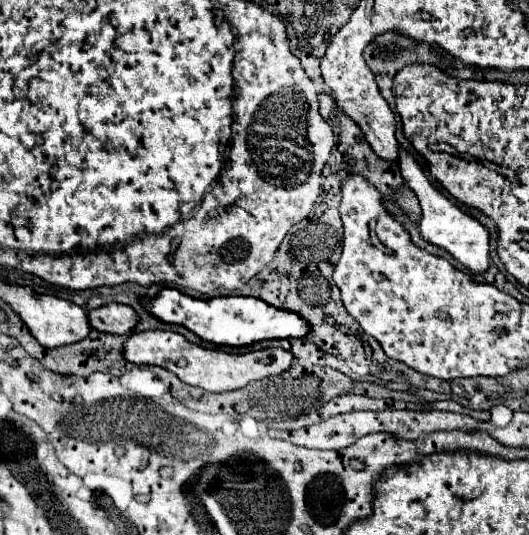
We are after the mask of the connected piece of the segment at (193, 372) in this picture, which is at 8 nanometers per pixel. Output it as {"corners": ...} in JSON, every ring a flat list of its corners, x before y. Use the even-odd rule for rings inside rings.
{"corners":[[164,330,132,332,128,342,124,344,124,356,132,364,154,364,154,366,166,368,166,370,174,372,182,382,200,386,208,392,232,392,232,390,246,388,252,382,280,376,286,370,290,370,290,366,296,360,292,352,282,350,282,348,254,350,254,352,246,352,246,354,228,354,228,352,192,344,182,334,164,332]]}

